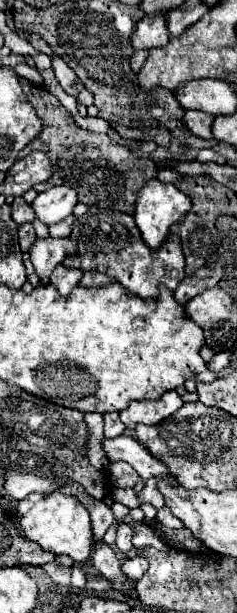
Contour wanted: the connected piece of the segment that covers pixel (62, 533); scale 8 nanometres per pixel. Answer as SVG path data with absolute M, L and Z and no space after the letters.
M59 491L55 493L31 493L17 503L17 517L23 537L35 541L41 549L51 551L55 555L69 555L75 563L83 563L89 559L93 549L93 531L89 511L69 495Z

